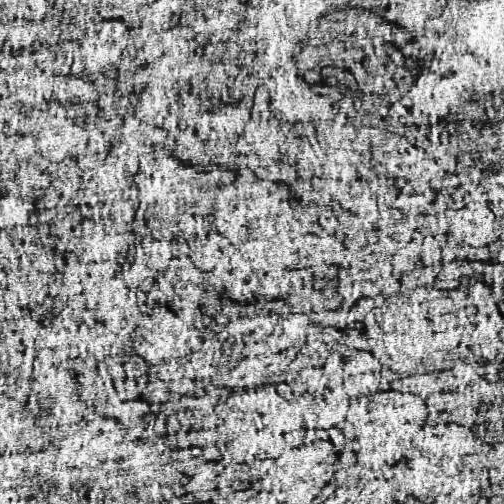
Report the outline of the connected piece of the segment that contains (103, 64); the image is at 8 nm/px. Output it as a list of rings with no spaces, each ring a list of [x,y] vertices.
[[[122,19],[90,23],[78,33],[78,41],[88,73],[104,73],[120,61],[128,41],[128,25]]]

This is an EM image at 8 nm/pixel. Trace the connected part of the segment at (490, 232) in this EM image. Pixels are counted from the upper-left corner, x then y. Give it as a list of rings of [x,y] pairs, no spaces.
[[[486,205],[448,209],[444,217],[450,219],[450,235],[470,247],[490,245],[498,237],[496,217]]]

